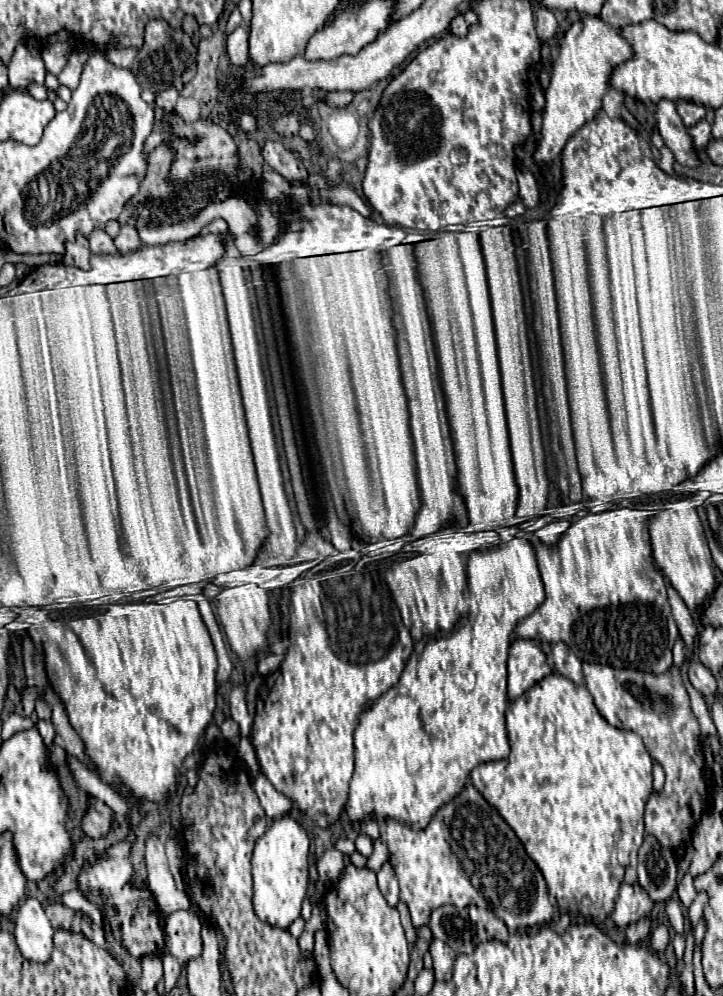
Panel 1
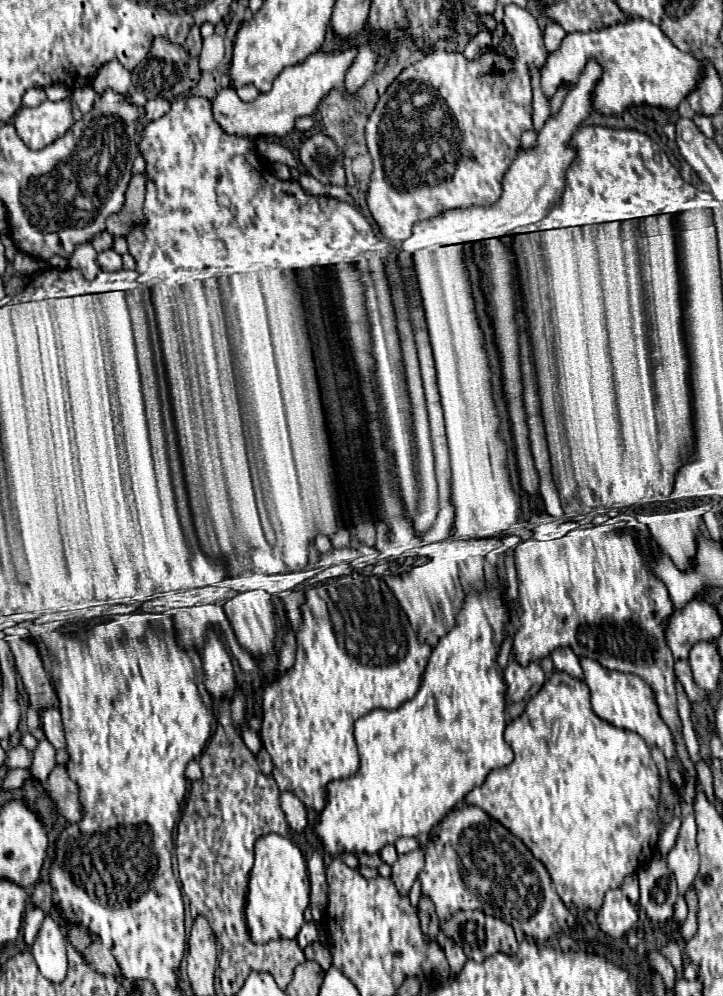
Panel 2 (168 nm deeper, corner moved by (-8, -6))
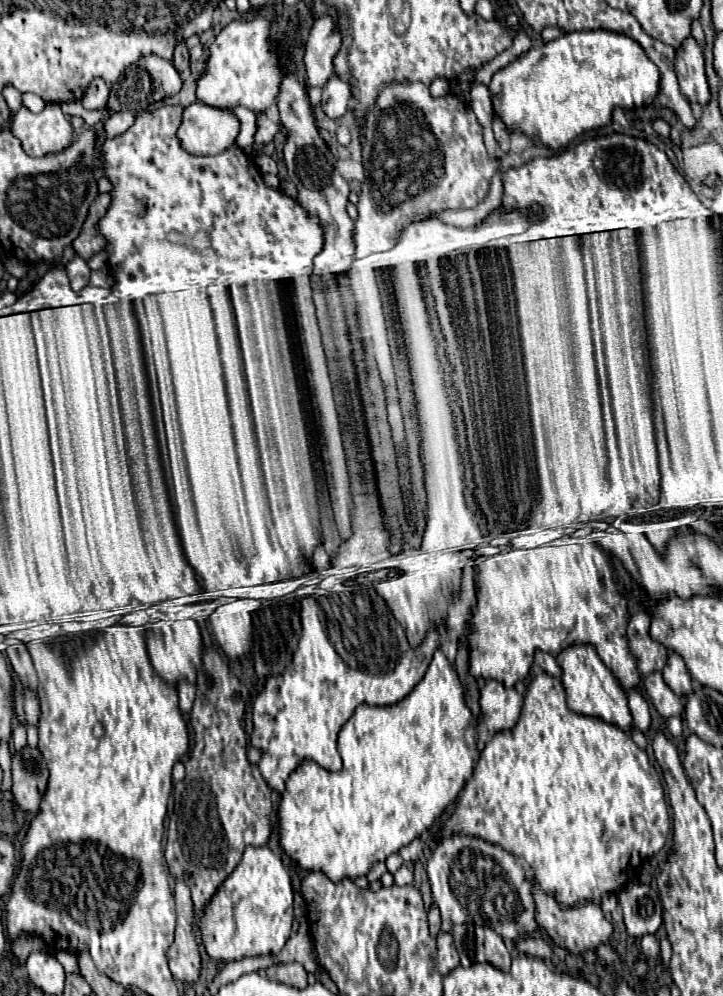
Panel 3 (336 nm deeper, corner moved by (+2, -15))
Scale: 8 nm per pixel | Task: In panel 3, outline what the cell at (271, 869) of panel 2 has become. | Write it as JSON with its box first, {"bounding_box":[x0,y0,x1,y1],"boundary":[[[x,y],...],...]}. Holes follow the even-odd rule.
{"bounding_box":[198,846,294,964],"boundary":[[[248,846],[244,850],[242,860],[234,868],[234,872],[220,884],[214,896],[204,906],[204,912],[198,914],[202,942],[206,954],[222,964],[242,960],[246,956],[260,956],[260,954],[278,954],[286,944],[294,920],[292,912],[292,884],[290,876],[282,864],[282,860],[268,848],[268,846]]]}

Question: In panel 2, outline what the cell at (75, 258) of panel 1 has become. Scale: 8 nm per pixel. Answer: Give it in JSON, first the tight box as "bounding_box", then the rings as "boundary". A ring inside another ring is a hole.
{"bounding_box":[68,243,100,279],"boundary":[[[90,243],[76,245],[74,253],[68,259],[68,267],[78,269],[86,279],[94,279],[96,273],[100,271],[100,265],[96,261],[96,249]]]}

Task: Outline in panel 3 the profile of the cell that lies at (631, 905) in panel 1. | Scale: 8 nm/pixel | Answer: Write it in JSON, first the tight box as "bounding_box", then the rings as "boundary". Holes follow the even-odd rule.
{"bounding_box":[530,878,614,954],"boundary":[[[530,878],[530,880],[532,880],[534,904],[536,904],[536,924],[538,924],[540,934],[544,934],[544,936],[548,934],[556,946],[568,950],[570,954],[582,954],[584,950],[594,950],[600,944],[604,944],[604,942],[610,940],[614,926],[606,920],[606,916],[604,916],[604,912],[600,910],[598,904],[584,904],[570,908],[561,908],[552,896],[548,896],[534,882],[534,878]]]}

